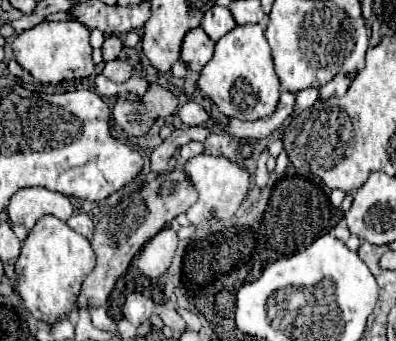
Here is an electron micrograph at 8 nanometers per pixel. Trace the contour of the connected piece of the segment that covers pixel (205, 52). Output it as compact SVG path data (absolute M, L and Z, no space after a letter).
M201 27L191 29L185 37L183 37L183 45L181 45L181 61L193 69L193 71L201 71L205 67L205 63L213 57L213 41L207 37L207 33Z

